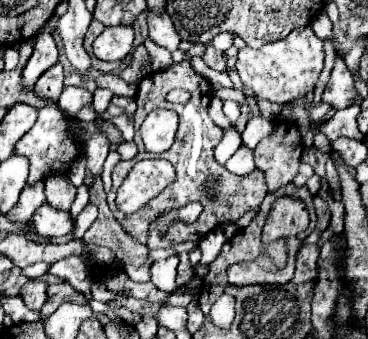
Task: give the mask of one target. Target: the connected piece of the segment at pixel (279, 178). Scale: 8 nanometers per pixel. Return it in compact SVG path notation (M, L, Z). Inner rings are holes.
M276 118L272 136L264 140L264 146L256 148L256 168L266 176L268 192L276 192L292 182L292 178L298 174L302 150L304 146L298 126Z

